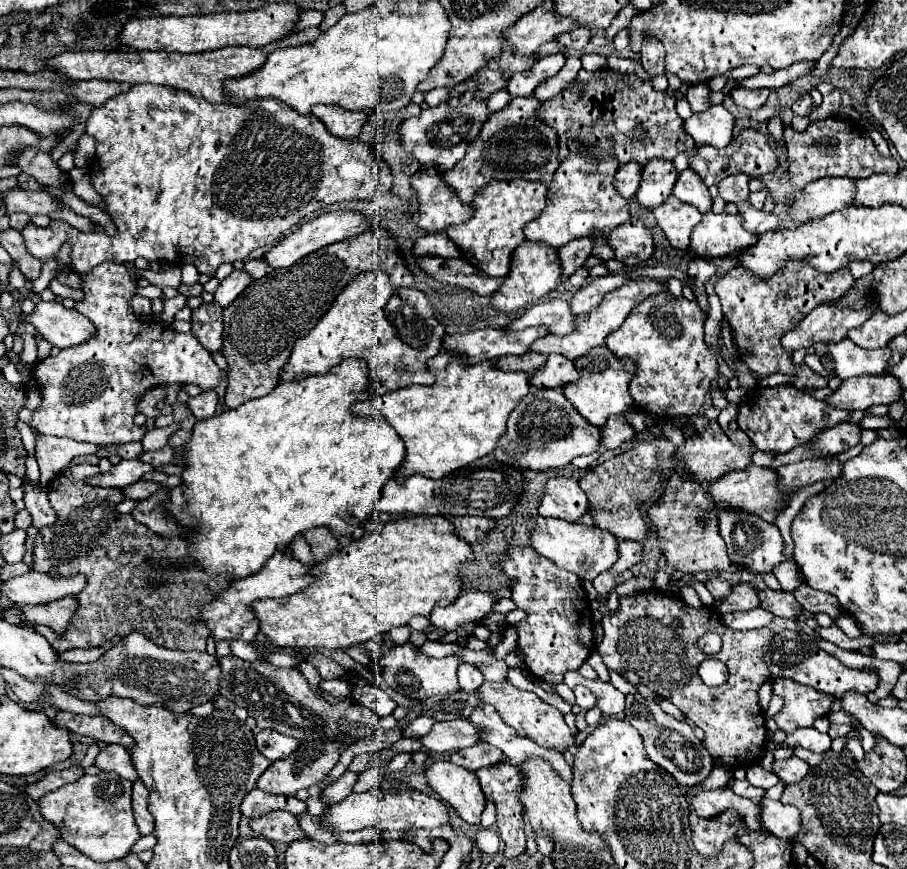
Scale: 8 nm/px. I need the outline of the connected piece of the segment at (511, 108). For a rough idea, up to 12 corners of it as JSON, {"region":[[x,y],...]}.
{"region":[[516,97],[442,179],[470,205],[490,181],[550,185],[556,131]]}

